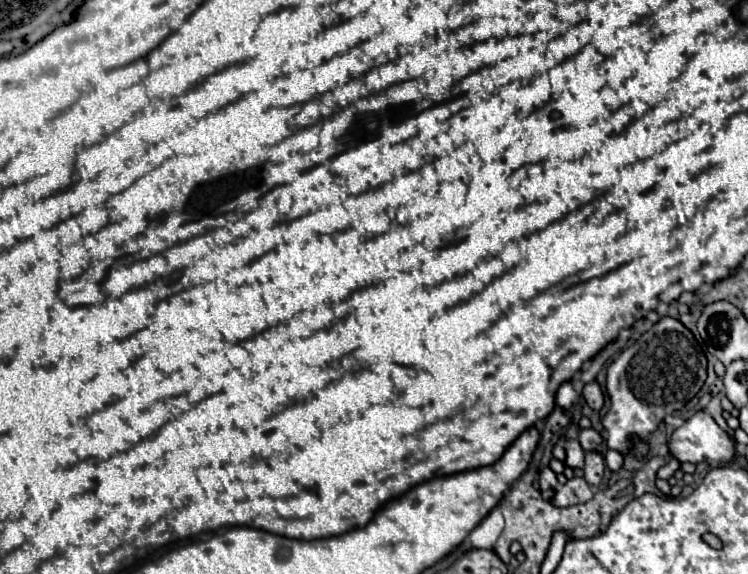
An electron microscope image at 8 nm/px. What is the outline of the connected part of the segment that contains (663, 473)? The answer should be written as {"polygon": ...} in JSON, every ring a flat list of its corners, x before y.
{"polygon":[[672,458,667,464,662,466,658,471,657,471,657,478,659,479,664,479,668,480,671,478,674,473,679,470,681,467,681,464,678,460,675,458]]}

